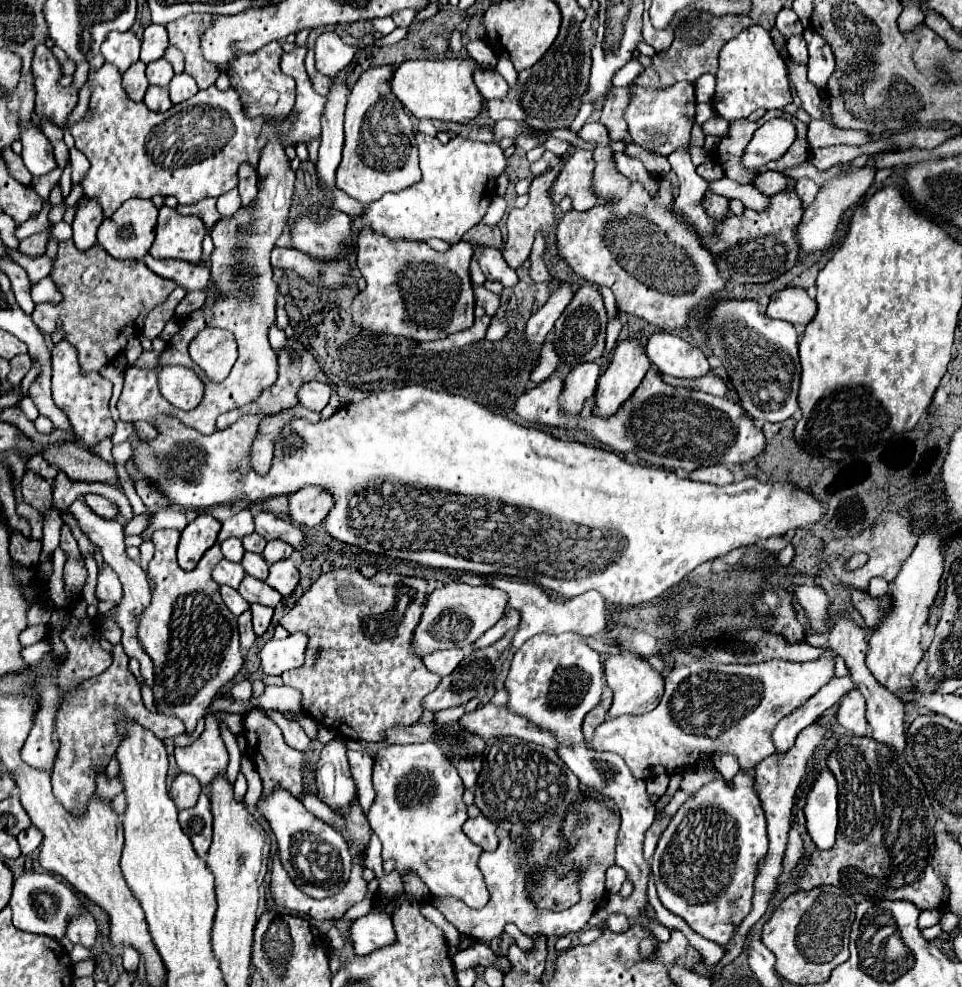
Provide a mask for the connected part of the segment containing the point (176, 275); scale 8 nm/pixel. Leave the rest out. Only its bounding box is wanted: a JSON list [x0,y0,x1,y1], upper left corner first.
[144,255,218,291]

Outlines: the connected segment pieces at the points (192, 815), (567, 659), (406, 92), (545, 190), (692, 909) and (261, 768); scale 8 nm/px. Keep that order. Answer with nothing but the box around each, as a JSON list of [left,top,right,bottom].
[[180,787,212,859],[504,633,656,925],[390,57,484,123],[502,151,574,269],[652,771,766,945],[244,709,302,797]]

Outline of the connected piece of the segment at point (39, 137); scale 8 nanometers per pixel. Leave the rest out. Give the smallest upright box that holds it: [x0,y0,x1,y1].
[20,121,56,177]

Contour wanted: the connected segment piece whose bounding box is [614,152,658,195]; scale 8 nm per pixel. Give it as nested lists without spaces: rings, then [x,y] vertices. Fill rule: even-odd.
[[[614,152],[614,161],[622,175],[628,175],[630,181],[642,183],[650,191],[650,195],[656,195],[658,181],[646,171],[646,167],[638,159],[629,157],[623,152]]]

